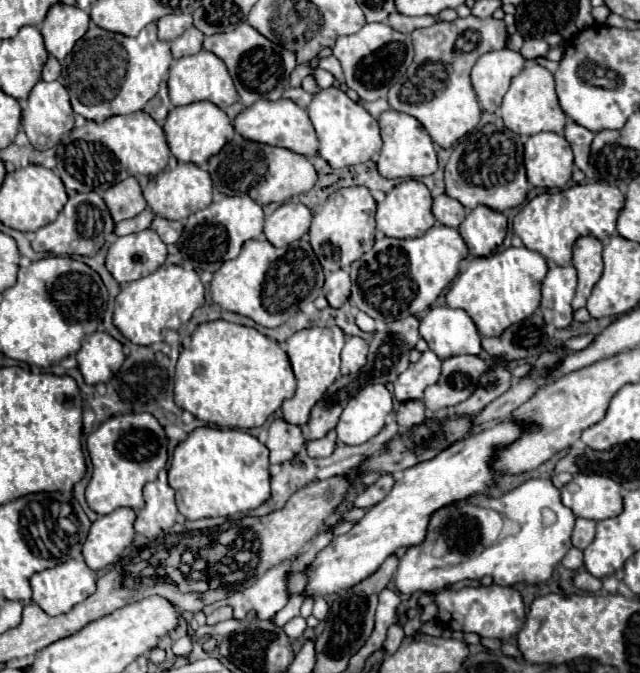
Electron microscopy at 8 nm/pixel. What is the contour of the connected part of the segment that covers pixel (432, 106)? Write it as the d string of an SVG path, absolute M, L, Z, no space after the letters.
M471 14L467 18L415 30L411 38L415 46L415 60L409 66L405 80L389 90L389 106L417 118L435 144L451 148L479 124L481 108L471 88L469 72L479 56L507 46L505 22L495 18L477 18Z

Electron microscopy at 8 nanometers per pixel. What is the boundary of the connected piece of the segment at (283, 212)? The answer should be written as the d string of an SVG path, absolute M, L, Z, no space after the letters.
M287 202L281 204L267 220L265 220L265 238L281 248L295 240L299 240L311 224L311 210L303 204Z

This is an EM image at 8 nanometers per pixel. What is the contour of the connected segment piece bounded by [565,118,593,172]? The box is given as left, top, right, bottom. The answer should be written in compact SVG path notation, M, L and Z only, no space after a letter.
M569 118L567 126L565 126L565 138L571 144L571 150L573 150L573 156L575 156L575 166L585 172L587 164L589 164L589 146L591 146L591 140L593 140L593 132L575 124Z

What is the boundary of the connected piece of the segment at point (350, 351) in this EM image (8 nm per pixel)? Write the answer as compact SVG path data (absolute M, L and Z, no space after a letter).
M346 336L341 352L341 374L350 375L359 372L359 368L365 366L367 353L368 346L362 338Z

